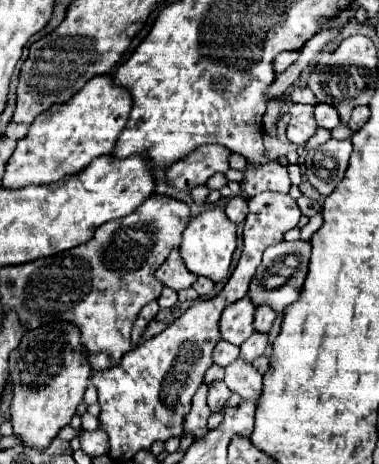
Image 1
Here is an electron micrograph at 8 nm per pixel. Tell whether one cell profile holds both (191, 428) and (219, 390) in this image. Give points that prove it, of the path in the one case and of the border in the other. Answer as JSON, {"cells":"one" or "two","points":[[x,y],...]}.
{"cells":"two","points":[[209,387],[207,403],[210,407],[210,410],[213,413]]}

